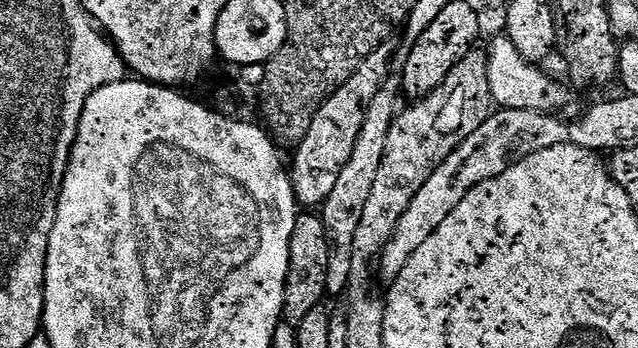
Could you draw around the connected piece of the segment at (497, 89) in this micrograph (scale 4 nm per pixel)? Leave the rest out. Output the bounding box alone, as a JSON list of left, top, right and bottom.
[486,34,583,120]

